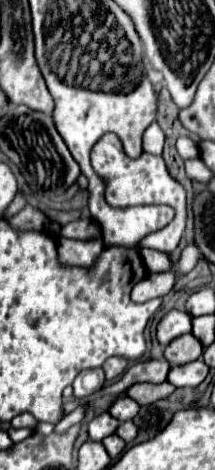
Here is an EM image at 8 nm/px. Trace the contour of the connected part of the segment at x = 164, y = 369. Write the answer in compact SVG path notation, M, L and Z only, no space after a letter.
M145 360L145 362L137 362L137 364L131 366L131 368L121 376L121 380L117 380L115 384L109 384L109 386L103 387L91 396L83 399L73 399L71 402L67 402L67 404L65 404L65 414L69 414L69 412L72 412L83 402L90 403L94 399L104 395L123 393L123 390L127 390L129 386L133 386L133 384L137 384L137 382L161 384L161 382L165 382L169 368L171 368L171 366L169 366L165 360Z

